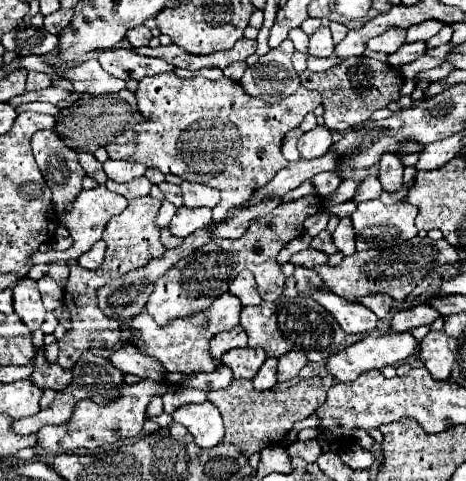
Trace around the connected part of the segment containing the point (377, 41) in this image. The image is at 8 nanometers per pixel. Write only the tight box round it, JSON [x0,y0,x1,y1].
[367,27,405,53]

